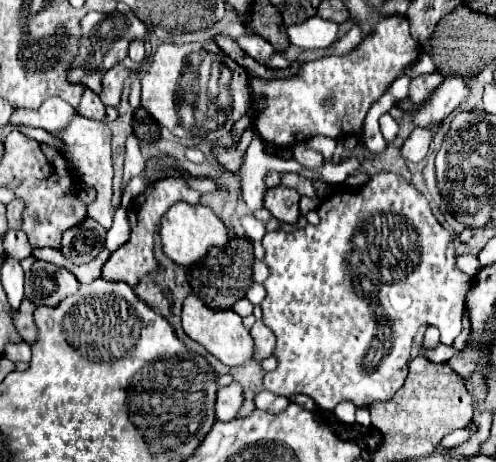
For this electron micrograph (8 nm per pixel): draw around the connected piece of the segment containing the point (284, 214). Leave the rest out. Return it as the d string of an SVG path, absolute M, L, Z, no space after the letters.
M278 186L270 188L264 198L264 206L272 212L274 218L286 222L286 224L296 224L300 218L300 208L298 208L300 194L292 188Z

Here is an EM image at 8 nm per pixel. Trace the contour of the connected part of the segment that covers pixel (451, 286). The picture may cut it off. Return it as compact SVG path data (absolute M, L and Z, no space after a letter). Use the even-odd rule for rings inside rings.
M376 174L362 190L354 190L354 192L348 190L348 192L338 192L338 194L330 196L326 202L322 202L322 206L318 208L318 214L320 214L320 224L318 226L306 224L306 226L300 226L300 228L292 228L290 232L274 230L274 232L266 232L266 236L262 240L264 250L266 250L264 262L270 268L270 276L264 282L264 288L266 288L268 296L262 302L262 312L264 312L262 320L276 334L276 340L278 340L276 342L276 350L274 350L274 356L278 358L278 368L264 376L264 388L274 392L274 394L280 394L280 396L306 394L324 410L334 410L334 406L344 402L344 400L354 402L358 408L368 408L372 402L390 400L402 388L402 384L404 384L404 380L408 376L410 346L412 346L412 340L414 340L416 332L420 330L420 326L438 322L440 332L444 332L444 344L452 344L454 342L454 338L458 336L458 332L462 328L462 308L464 308L466 292L472 286L472 278L456 268L454 240L452 240L450 232L444 230L438 224L438 220L434 218L428 200L410 182L406 182L404 178L400 178L396 174Z

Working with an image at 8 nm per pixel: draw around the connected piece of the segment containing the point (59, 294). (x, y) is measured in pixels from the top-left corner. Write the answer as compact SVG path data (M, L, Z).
M36 260L32 270L26 274L26 298L36 306L56 306L66 296L76 294L78 288L80 282L70 270L44 260Z

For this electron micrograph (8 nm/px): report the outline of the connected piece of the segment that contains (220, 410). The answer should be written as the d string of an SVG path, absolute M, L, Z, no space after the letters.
M232 382L230 386L222 386L218 390L216 398L216 418L218 420L234 420L238 416L238 410L244 404L244 392L240 384Z

